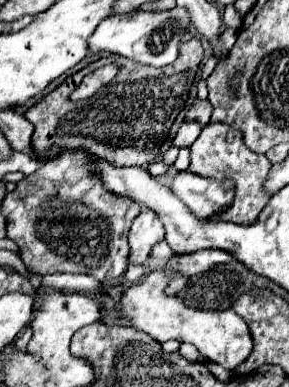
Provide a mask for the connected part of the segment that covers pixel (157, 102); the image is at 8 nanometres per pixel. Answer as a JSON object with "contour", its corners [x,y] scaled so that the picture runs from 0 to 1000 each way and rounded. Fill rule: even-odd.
{"contour":[[[668,96],[626,116],[619,147],[578,173],[488,168],[419,142],[363,142],[322,158],[308,173],[246,194],[218,220],[204,220],[183,240],[170,240],[87,292],[87,302],[121,328],[121,395],[197,401],[239,385],[294,385],[301,395],[356,406],[412,432],[495,432],[529,421],[557,395],[557,375],[571,370],[606,302],[640,276],[654,225],[668,220],[696,152],[696,106],[689,96]],[[370,163],[412,168],[405,199],[294,261],[239,261],[239,245],[287,209],[287,199]]]}

